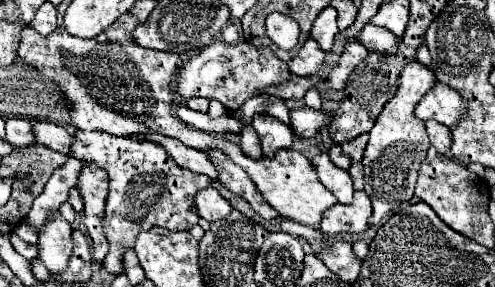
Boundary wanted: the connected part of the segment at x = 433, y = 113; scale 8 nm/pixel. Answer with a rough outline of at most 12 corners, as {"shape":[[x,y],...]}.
{"shape":[[436,86],[414,114],[450,128],[464,118],[468,100],[450,86]]}

